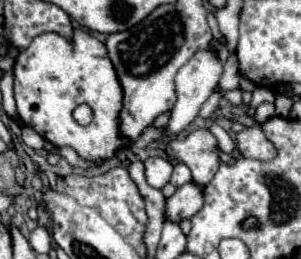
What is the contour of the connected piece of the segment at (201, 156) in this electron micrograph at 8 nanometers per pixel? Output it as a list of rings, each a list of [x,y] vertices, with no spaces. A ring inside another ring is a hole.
[[[203,128],[193,130],[185,138],[173,140],[167,146],[167,154],[185,162],[191,170],[193,182],[199,184],[201,188],[207,186],[211,182],[213,174],[217,172],[217,170],[209,170],[209,166],[213,162],[219,162],[219,158],[215,156],[217,152],[219,152],[217,140],[213,138],[213,134],[209,130],[203,130]]]

